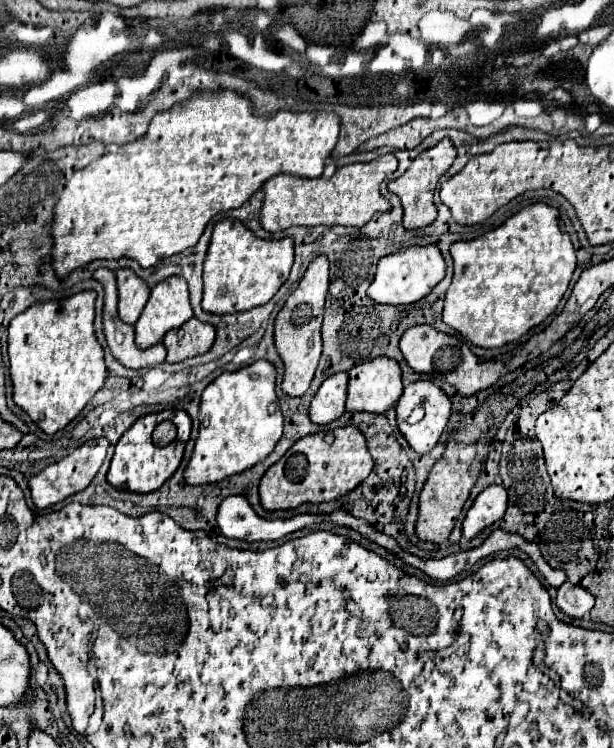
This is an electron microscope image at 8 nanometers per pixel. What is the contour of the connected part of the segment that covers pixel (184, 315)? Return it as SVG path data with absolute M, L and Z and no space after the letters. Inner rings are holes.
M169 276L159 282L135 324L135 342L139 348L149 348L165 336L165 332L191 320L189 288L185 278Z

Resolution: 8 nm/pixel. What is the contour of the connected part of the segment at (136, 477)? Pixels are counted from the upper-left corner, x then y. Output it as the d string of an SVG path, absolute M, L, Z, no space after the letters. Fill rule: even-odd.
M169 408L169 410L161 410L161 412L155 412L155 414L141 416L129 430L125 430L125 434L119 438L119 442L115 446L115 454L113 454L109 472L107 472L109 484L113 484L117 490L129 490L129 492L139 492L139 494L155 492L179 468L183 452L185 452L185 444L189 440L189 434L191 434L191 418L185 410ZM163 420L171 420L177 426L177 434L183 434L183 436L175 438L165 448L157 448L151 440L151 432Z

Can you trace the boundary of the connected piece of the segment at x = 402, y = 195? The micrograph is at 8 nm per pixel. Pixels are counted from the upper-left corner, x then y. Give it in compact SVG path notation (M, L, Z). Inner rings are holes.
M443 138L443 140L439 140L433 148L423 150L423 152L411 162L411 166L407 168L407 172L405 172L403 176L399 176L397 180L391 180L391 182L387 184L387 188L389 188L393 194L397 194L399 200L401 200L401 204L403 204L403 212L405 212L405 216L403 216L403 226L405 226L405 228L409 228L409 230L411 230L411 228L423 228L423 226L427 226L427 224L431 224L431 222L435 220L437 208L435 208L435 204L433 204L433 190L435 190L435 186L437 186L441 174L447 172L447 168L453 164L455 156L457 156L457 152L455 152L451 140L449 140L449 138Z

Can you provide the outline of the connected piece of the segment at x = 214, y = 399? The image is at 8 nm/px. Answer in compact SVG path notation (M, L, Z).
M257 360L241 370L223 372L201 396L201 428L195 450L185 470L187 484L215 484L265 460L283 434L283 414L275 394L277 370L267 360Z

